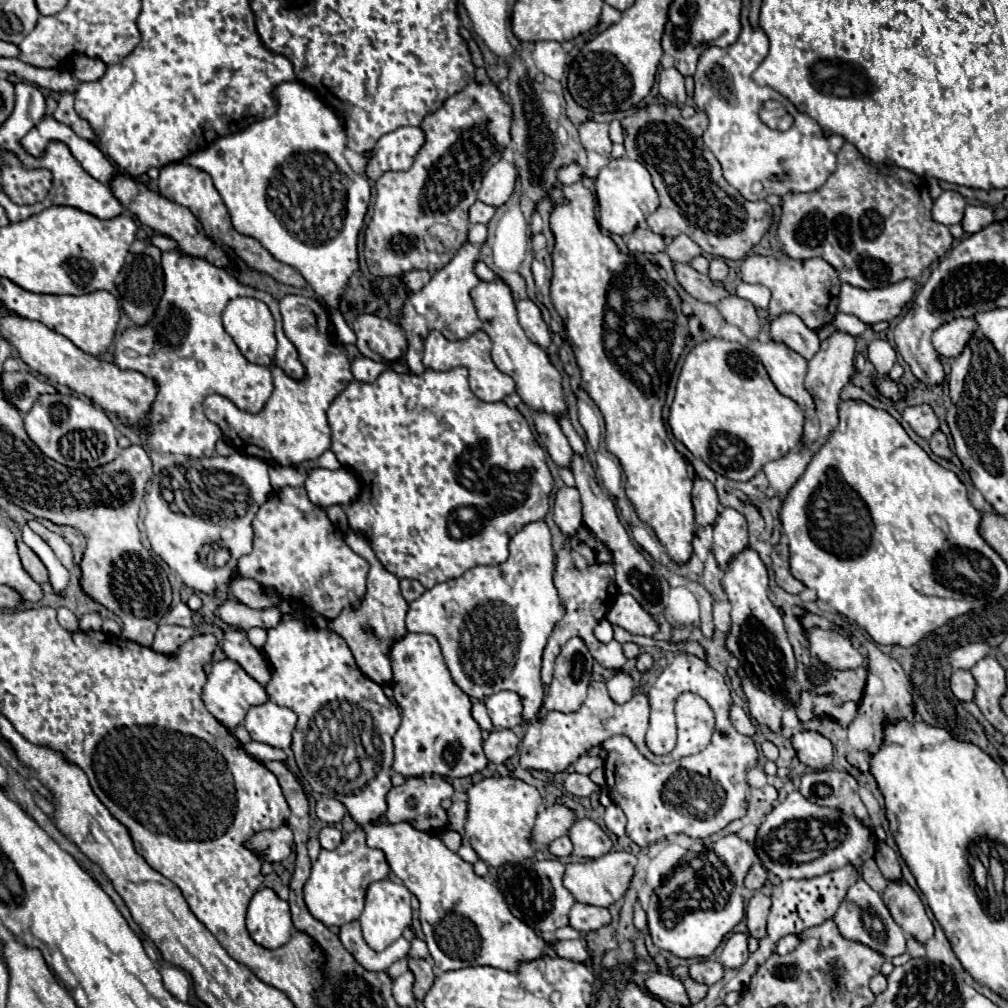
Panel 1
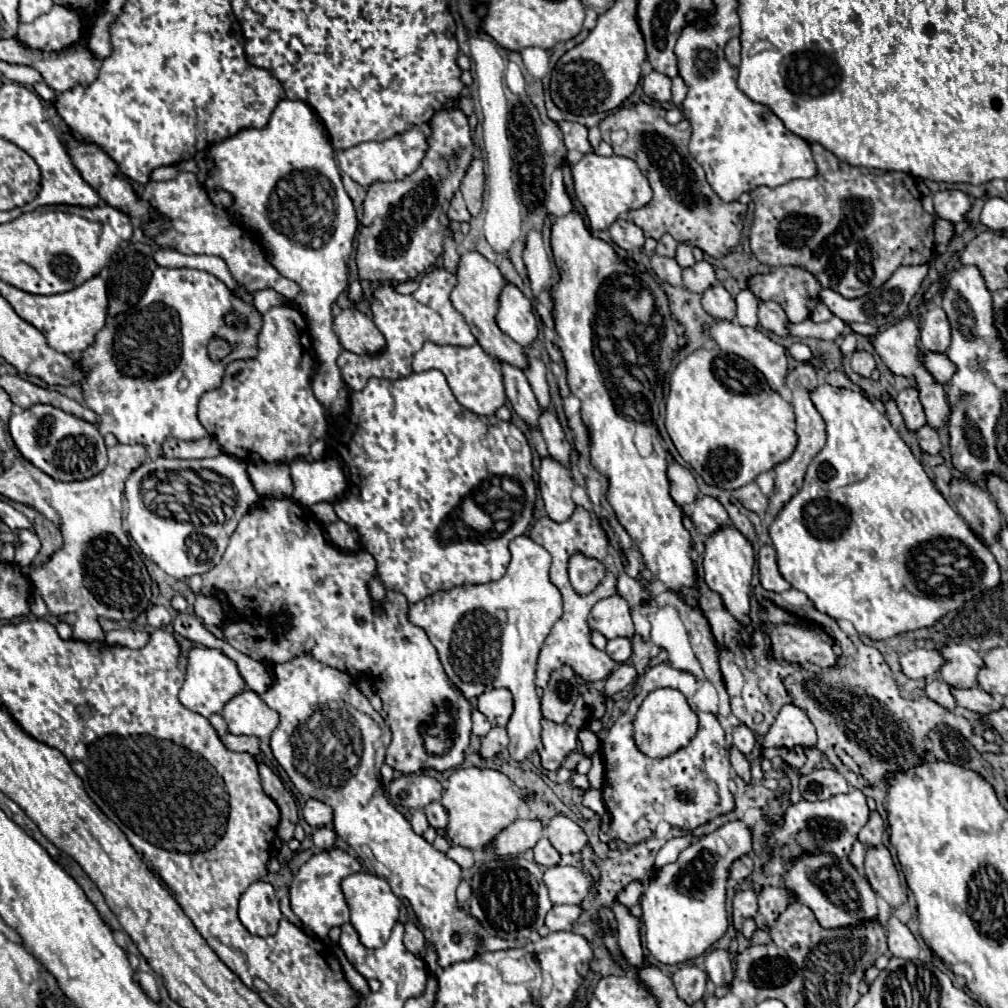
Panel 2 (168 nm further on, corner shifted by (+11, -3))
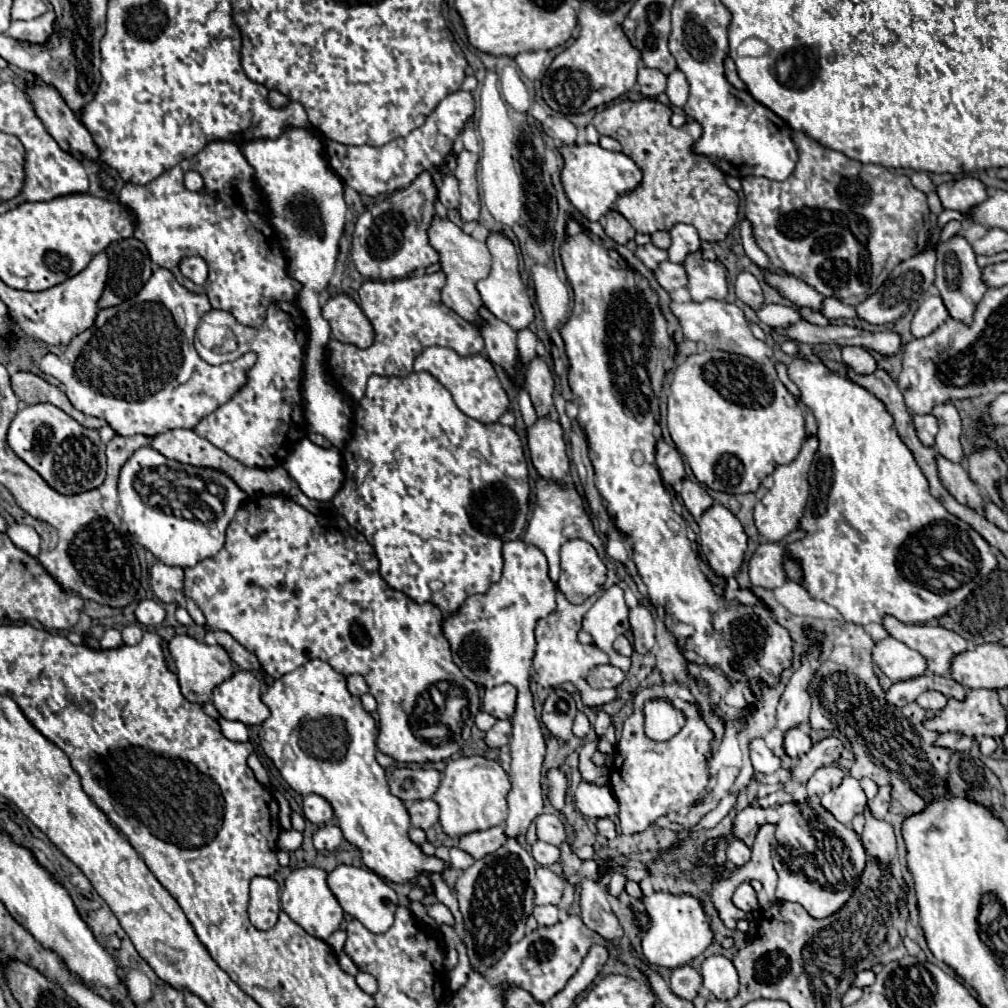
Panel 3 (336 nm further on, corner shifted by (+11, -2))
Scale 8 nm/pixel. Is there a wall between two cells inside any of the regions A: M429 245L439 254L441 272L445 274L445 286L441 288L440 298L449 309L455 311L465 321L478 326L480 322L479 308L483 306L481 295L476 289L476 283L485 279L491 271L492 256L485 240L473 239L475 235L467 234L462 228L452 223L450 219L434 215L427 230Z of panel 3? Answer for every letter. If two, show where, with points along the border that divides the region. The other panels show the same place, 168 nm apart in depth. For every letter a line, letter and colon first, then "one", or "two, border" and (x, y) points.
A: one

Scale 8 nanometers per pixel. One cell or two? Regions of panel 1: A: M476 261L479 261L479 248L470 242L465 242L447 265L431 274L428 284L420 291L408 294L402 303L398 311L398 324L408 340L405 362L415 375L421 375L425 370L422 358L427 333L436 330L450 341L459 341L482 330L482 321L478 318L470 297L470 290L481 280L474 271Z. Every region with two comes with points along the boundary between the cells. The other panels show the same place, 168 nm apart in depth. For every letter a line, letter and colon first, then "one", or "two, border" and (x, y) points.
A: one

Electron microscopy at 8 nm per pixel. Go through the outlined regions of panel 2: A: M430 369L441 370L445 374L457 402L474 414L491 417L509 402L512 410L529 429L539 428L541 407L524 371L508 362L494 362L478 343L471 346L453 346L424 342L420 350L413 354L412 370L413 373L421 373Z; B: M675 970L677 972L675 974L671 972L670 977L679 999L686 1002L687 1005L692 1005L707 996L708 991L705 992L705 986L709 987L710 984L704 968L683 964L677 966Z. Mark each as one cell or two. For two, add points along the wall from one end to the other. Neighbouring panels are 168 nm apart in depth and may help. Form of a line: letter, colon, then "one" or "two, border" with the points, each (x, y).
A: two, border (499, 363), (498, 366), (507, 401)
B: one

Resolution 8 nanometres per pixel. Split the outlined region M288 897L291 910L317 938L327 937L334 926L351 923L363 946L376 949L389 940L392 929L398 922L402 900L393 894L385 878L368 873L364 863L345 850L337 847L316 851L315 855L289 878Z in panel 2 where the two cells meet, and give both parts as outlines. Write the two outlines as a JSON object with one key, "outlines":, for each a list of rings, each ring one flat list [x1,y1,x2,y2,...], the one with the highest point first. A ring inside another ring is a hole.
{"outlines":[[[333,847,330,850,316,851,315,855,299,868,299,872,289,878,291,885,288,883,288,897,291,910,298,920,301,920,306,931,324,939,334,926,350,923,350,909,343,895,342,882,347,876,364,870,364,863,355,854]],[[364,870,347,876,342,882,343,895,350,909,350,923,356,930,363,946,376,949,389,940,392,929,398,922,402,900,393,894,385,878,368,873]]]}

